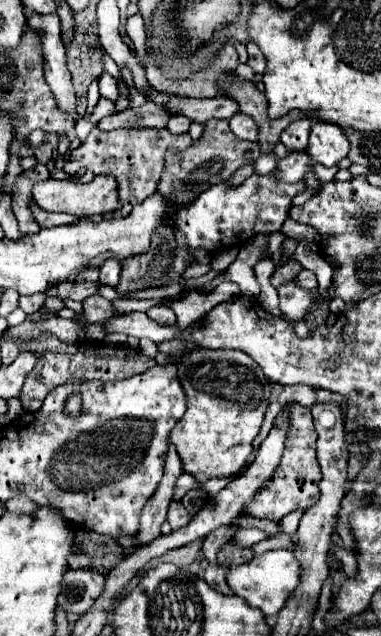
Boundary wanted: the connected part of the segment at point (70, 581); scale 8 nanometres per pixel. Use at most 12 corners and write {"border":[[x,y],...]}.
{"border":[[94,568],[68,570],[58,606],[84,614],[104,590]]}

